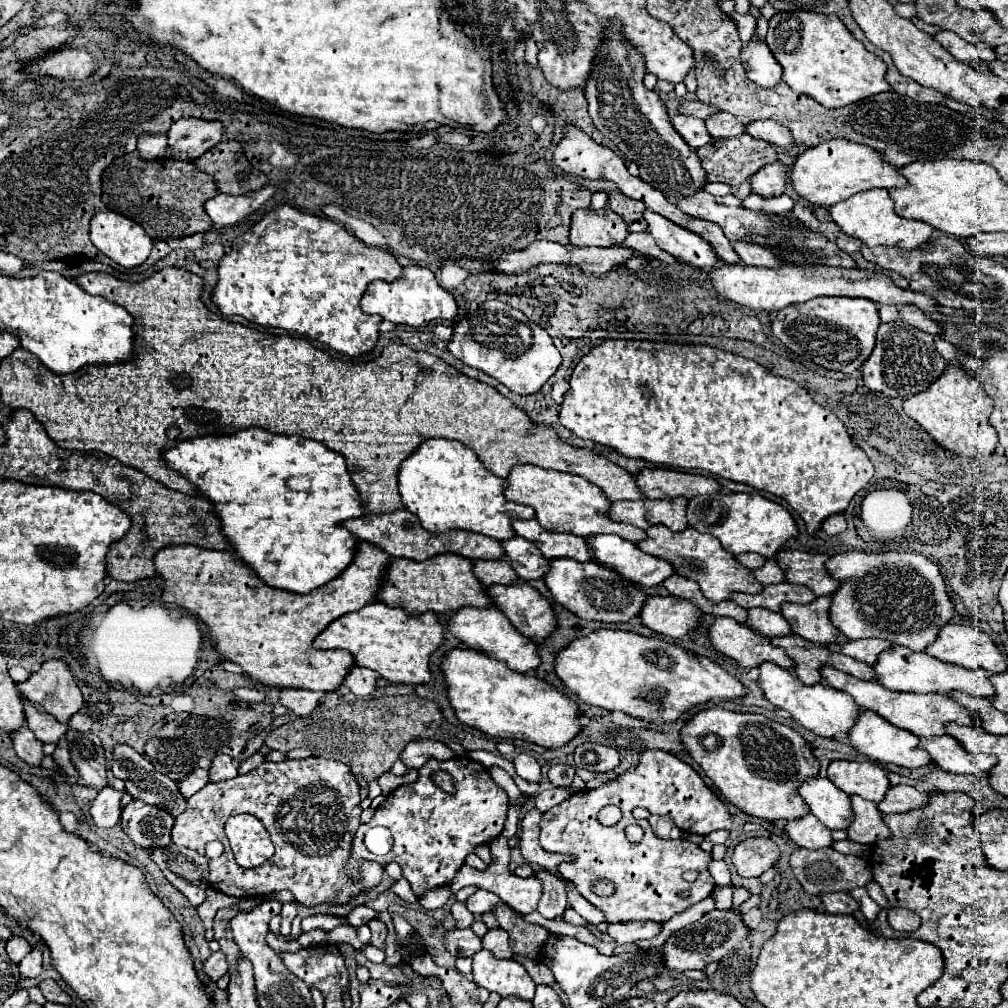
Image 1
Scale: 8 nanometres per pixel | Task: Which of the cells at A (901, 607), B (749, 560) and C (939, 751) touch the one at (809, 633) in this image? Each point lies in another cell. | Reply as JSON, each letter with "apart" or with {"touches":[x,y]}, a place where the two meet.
{"A":{"touches":[833,623]},"B":"apart","C":"apart"}

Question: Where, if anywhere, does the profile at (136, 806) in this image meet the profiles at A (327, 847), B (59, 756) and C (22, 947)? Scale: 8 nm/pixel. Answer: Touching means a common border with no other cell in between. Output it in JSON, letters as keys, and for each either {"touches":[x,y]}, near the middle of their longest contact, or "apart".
{"A":{"touches":[171,830]},"B":"apart","C":"apart"}

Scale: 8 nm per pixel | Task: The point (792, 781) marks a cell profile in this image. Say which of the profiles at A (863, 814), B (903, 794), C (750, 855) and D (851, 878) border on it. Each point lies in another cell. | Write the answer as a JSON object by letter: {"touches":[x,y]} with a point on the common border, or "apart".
{"A":"apart","B":"apart","C":"apart","D":"apart"}

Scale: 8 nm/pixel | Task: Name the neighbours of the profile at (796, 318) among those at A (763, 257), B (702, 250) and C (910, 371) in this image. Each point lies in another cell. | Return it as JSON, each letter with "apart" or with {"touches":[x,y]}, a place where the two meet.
{"A":"apart","B":"apart","C":{"touches":[873,347]}}

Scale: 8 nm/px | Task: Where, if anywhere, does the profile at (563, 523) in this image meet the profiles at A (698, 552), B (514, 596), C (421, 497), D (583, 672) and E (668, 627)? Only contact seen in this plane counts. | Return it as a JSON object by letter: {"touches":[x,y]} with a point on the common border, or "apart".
{"A":{"touches":[644,538]},"B":"apart","C":{"touches":[517,502]},"D":"apart","E":"apart"}

